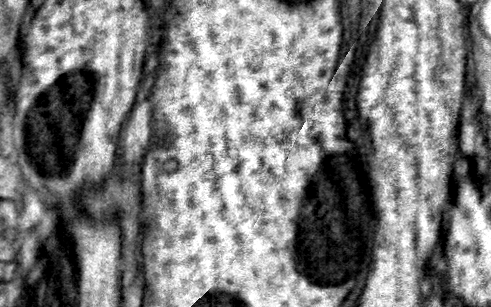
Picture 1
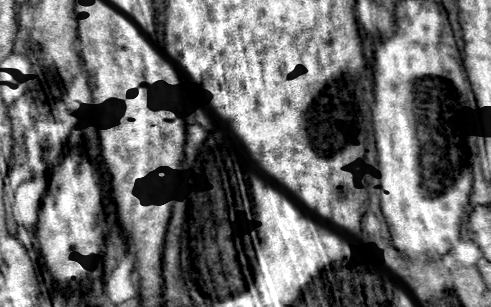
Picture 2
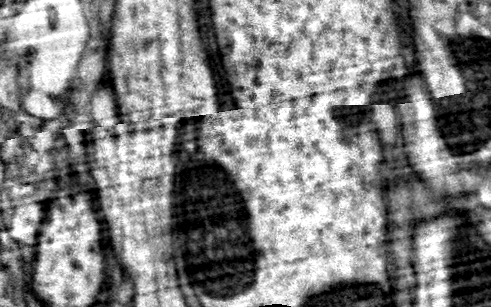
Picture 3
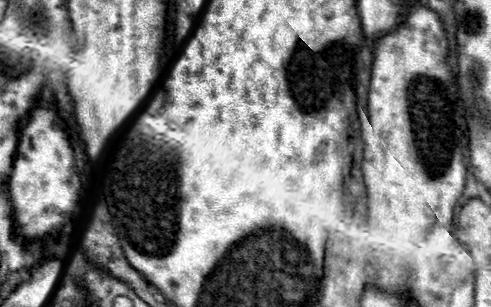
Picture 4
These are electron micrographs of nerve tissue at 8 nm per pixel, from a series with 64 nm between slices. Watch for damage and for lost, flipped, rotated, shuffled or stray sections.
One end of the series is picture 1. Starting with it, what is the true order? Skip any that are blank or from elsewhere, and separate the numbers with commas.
1, 3, 2, 4

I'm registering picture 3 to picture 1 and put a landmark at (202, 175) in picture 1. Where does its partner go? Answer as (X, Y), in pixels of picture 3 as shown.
(317, 153)

